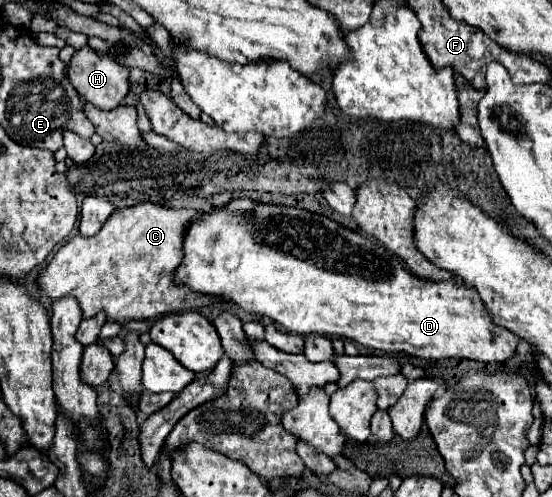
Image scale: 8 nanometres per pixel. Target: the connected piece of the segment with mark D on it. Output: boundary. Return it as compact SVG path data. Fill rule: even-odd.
M235 198L229 204L225 204L223 208L215 208L209 212L201 212L201 218L191 222L187 226L187 234L183 234L183 262L179 264L179 268L173 274L173 282L177 286L189 286L189 290L199 292L199 294L207 294L207 296L221 296L225 300L229 300L231 304L243 308L249 314L257 314L257 316L265 316L275 320L277 324L281 324L285 330L295 332L295 334L319 334L319 336L327 336L327 338L349 338L361 346L373 348L373 350L381 350L387 354L409 354L409 356L419 356L419 358L431 358L431 360L439 360L439 358L469 358L469 360L479 360L479 362L505 362L507 358L511 358L511 354L515 352L519 338L507 330L503 330L501 326L495 326L487 314L487 310L483 310L483 300L479 298L477 290L473 286L467 286L463 280L453 278L453 280L445 280L445 282L425 282L413 274L409 274L403 264L399 262L397 256L393 256L381 242L377 242L371 236L361 236L359 232L353 232L345 226L341 226L339 222L325 218L325 216L315 216L313 212L305 212L303 208L297 206L277 206L277 204L263 204L257 202L253 198Z

